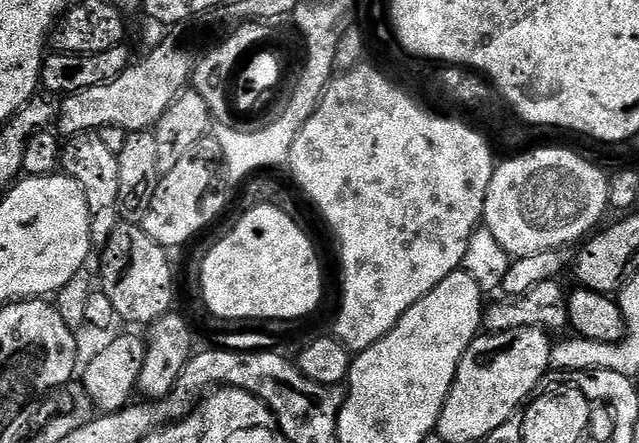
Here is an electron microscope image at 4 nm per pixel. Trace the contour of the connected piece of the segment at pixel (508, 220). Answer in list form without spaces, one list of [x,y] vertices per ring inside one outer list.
[[[537,148],[534,152],[525,152],[522,156],[515,157],[514,160],[505,160],[502,164],[500,161],[494,167],[493,177],[487,186],[483,226],[487,230],[491,230],[491,234],[495,234],[499,246],[503,246],[503,250],[507,250],[507,254],[511,258],[516,258],[527,254],[539,254],[543,250],[551,250],[552,248],[565,250],[570,247],[568,244],[574,243],[573,245],[576,245],[578,242],[584,241],[602,223],[600,220],[604,218],[605,212],[608,213],[609,211],[609,176],[606,173],[601,173],[591,161],[584,160],[579,153],[572,152],[569,148]]]

